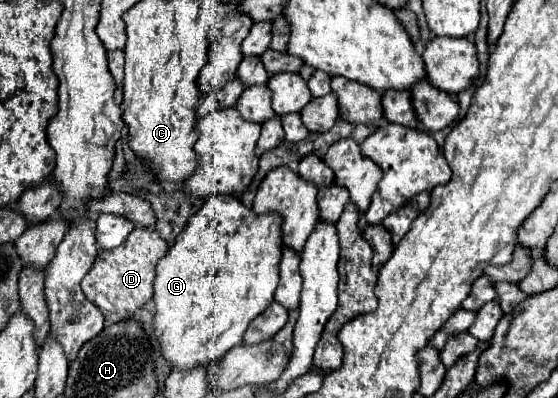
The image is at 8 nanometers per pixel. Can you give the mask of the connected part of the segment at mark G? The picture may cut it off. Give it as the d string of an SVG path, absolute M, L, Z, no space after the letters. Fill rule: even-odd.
M230 194L207 198L156 268L154 332L168 364L172 368L190 370L198 364L222 360L230 348L242 344L242 336L246 344L258 344L272 338L288 320L288 310L280 302L272 302L272 294L278 286L280 260L282 222L278 222L278 214L254 214L254 208L244 206L240 198Z

